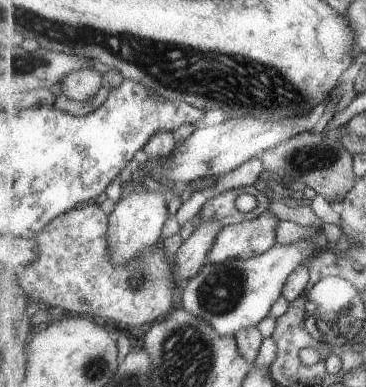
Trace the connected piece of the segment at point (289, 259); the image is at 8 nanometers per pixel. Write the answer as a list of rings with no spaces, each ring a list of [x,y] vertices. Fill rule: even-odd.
[[[300,239],[300,241],[290,243],[290,245],[276,244],[270,251],[247,260],[228,259],[228,261],[216,263],[216,265],[208,263],[202,267],[200,273],[187,280],[181,296],[182,305],[186,309],[190,309],[192,315],[212,323],[222,337],[224,335],[236,337],[237,333],[240,333],[240,329],[258,325],[264,317],[269,315],[274,303],[283,296],[283,289],[288,277],[294,273],[299,265],[306,264],[310,257],[314,257],[320,249],[324,248],[318,247],[311,240]]]

